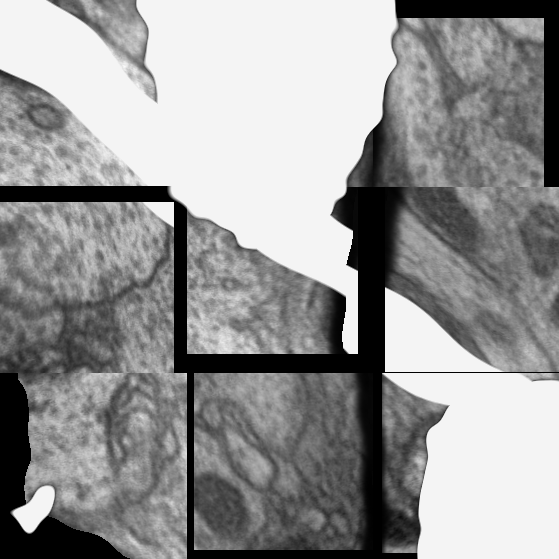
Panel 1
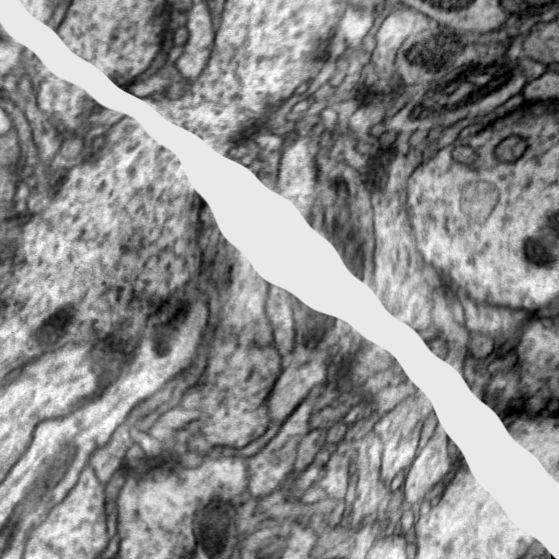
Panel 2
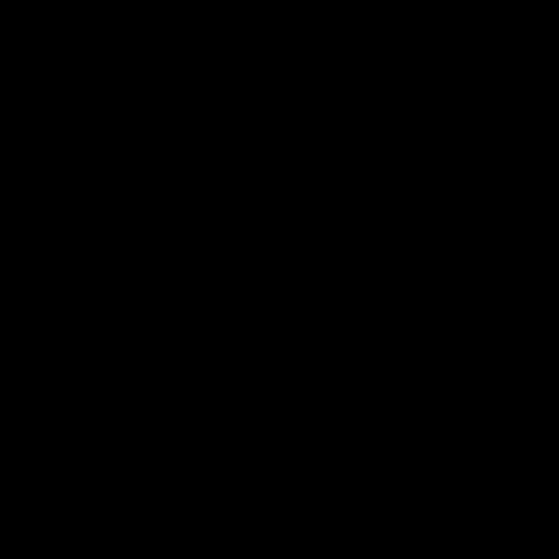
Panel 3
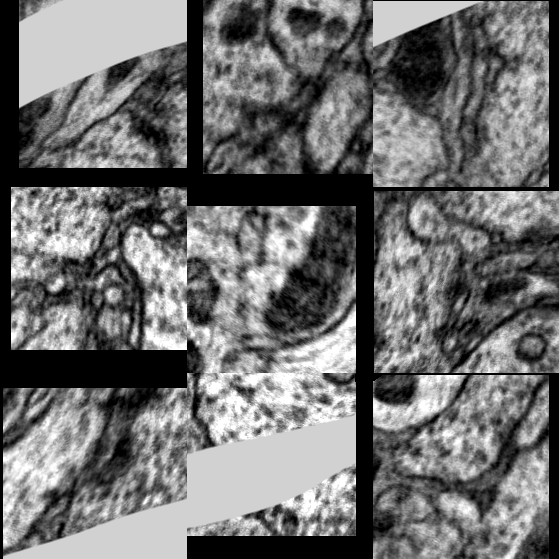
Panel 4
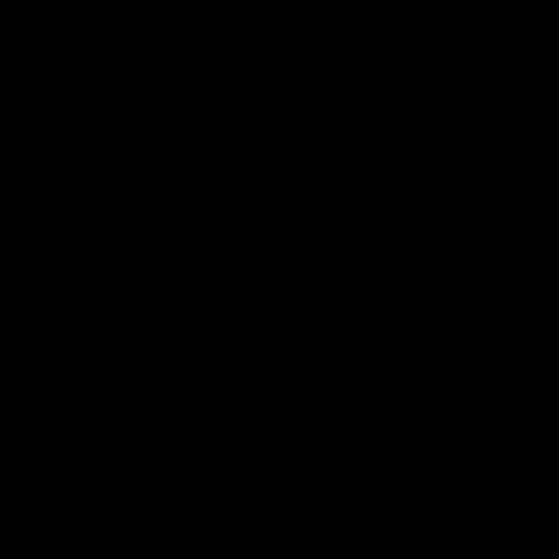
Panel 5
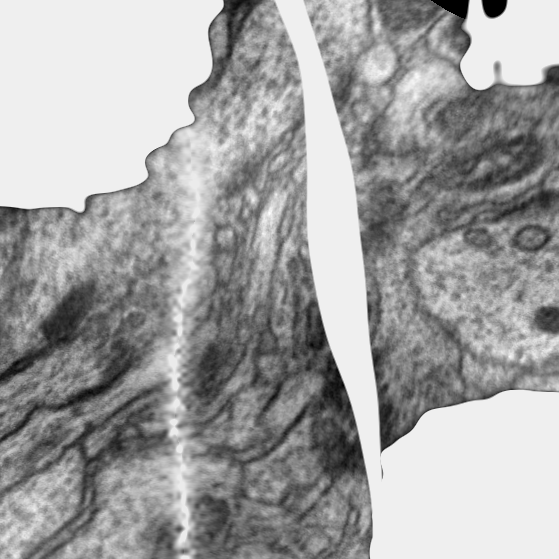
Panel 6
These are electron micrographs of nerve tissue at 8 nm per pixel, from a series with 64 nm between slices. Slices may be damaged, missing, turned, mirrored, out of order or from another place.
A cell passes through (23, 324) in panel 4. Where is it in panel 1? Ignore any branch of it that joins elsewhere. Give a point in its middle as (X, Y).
(249, 459)

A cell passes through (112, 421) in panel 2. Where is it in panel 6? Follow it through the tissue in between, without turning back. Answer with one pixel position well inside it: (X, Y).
(22, 453)

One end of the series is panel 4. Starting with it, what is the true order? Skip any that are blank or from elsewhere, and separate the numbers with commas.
4, 1, 6, 2

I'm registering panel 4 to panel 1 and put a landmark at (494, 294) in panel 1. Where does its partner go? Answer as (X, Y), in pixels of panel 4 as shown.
(250, 361)

